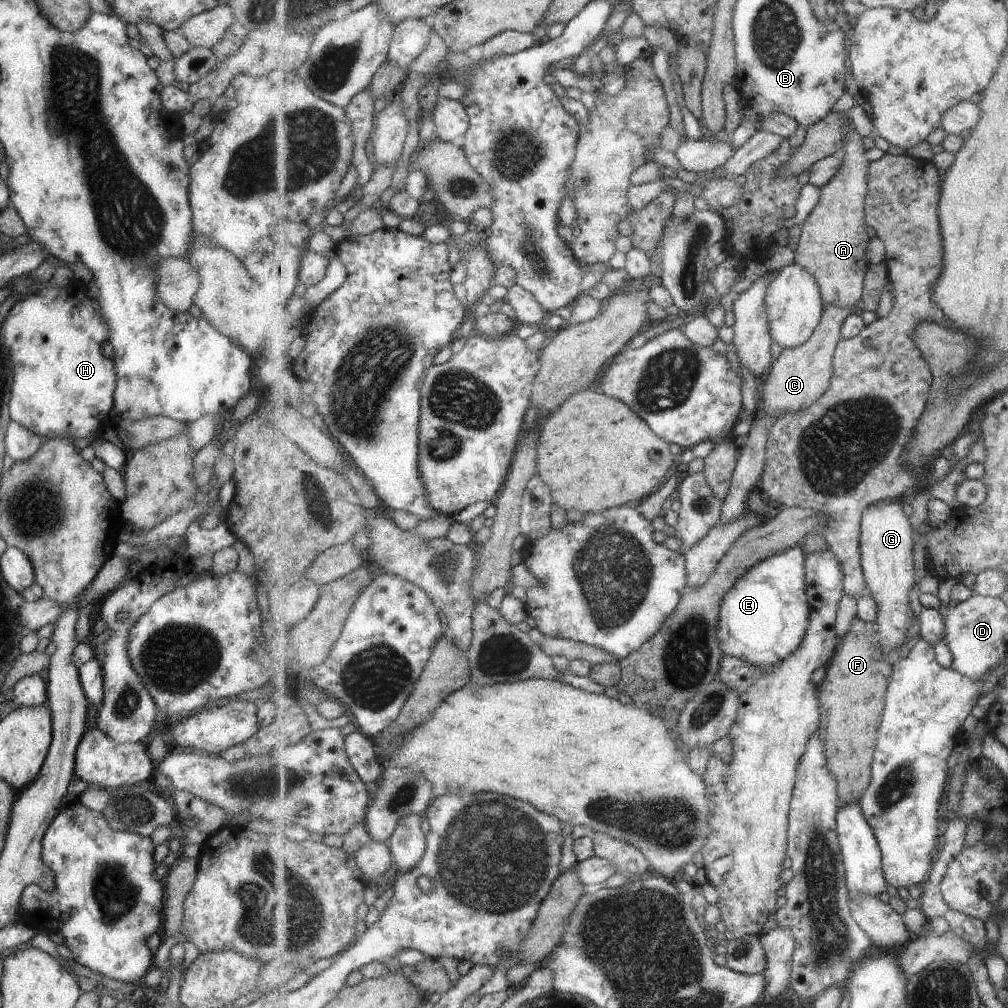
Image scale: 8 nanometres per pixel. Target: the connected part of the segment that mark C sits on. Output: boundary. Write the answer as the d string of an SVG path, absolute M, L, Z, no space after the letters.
M832 305L824 310L818 330L803 346L781 352L764 379L760 410L777 420L785 413L808 409L826 393L834 375L834 354L842 339L843 323L853 312L854 309Z

